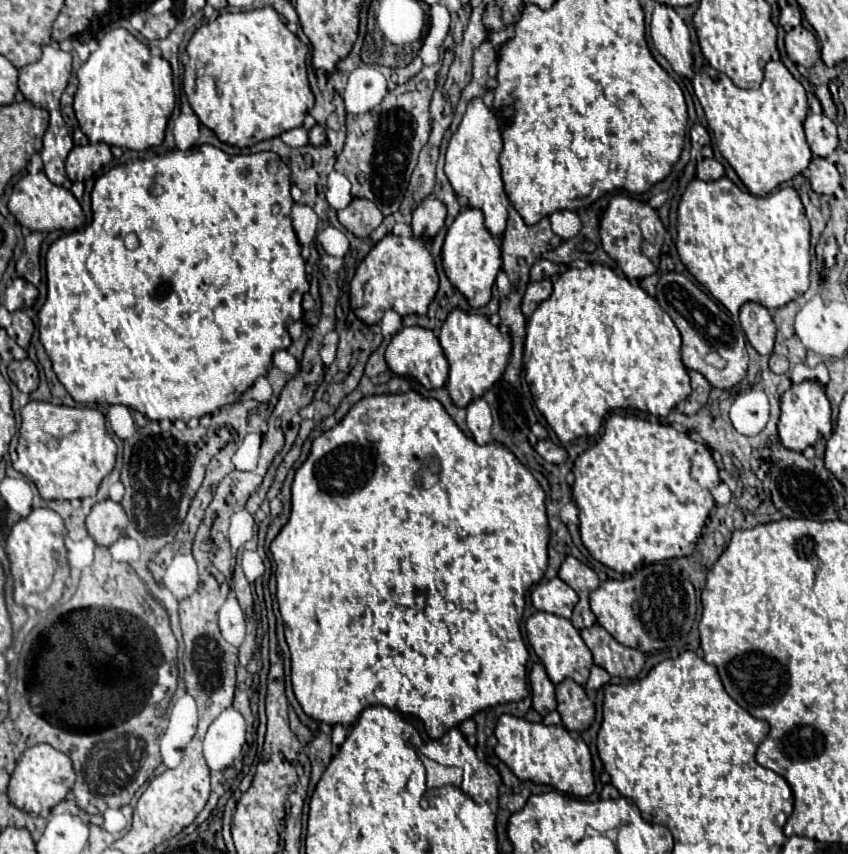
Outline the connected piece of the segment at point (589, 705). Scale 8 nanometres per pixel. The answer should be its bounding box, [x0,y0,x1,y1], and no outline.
[556,679,594,731]

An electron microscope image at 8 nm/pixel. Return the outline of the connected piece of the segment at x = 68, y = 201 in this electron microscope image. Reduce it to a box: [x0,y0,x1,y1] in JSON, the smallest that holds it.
[8,171,84,231]

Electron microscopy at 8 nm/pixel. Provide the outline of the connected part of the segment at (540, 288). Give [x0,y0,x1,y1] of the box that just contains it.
[522,279,552,317]

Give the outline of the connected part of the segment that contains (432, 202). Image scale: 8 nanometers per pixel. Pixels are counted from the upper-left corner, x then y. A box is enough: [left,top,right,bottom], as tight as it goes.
[412,197,446,237]

